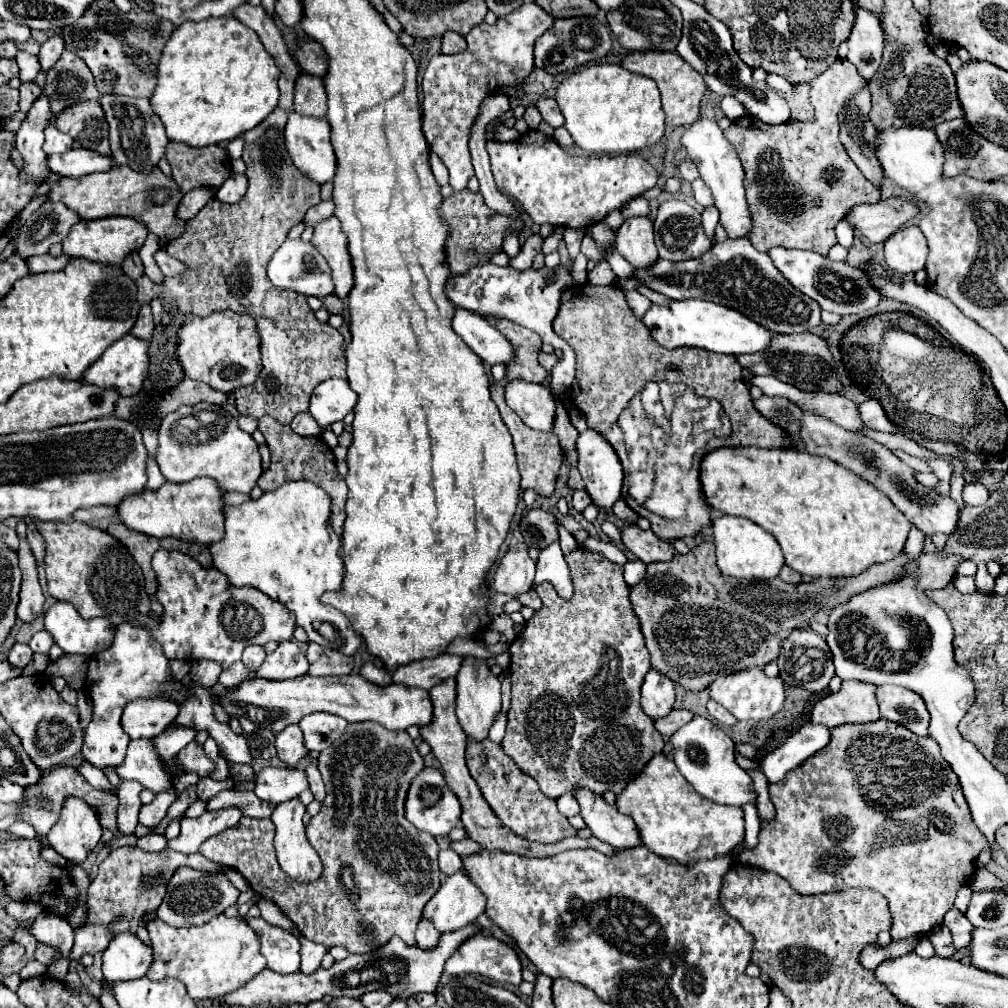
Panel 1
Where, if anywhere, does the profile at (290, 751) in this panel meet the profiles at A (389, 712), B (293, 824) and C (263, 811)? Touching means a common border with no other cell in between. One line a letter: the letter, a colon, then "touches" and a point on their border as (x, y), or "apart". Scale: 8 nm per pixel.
A: touches (285, 727)
B: apart
C: apart

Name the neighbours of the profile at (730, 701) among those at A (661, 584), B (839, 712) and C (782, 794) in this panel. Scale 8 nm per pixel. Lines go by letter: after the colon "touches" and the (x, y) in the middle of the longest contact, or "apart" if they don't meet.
A: touches (733, 673)
B: apart
C: apart

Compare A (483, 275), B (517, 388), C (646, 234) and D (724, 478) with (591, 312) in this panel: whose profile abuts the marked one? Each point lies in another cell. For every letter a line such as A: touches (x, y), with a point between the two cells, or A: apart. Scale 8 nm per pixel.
A: touches (564, 339)
B: apart
C: apart
D: touches (755, 447)

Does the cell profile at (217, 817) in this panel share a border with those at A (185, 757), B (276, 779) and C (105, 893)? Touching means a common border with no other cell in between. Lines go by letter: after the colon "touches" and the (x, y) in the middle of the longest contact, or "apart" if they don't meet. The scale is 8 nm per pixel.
A: apart
B: apart
C: touches (180, 852)

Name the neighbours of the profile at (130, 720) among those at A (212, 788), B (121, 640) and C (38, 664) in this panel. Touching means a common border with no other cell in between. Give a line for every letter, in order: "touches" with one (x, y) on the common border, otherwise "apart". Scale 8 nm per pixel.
A: apart
B: touches (134, 699)
C: apart

